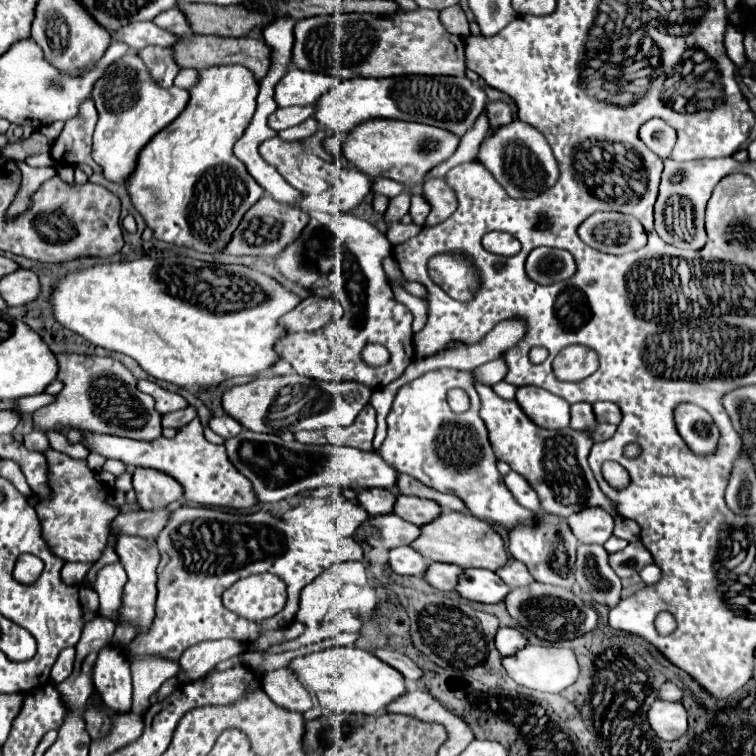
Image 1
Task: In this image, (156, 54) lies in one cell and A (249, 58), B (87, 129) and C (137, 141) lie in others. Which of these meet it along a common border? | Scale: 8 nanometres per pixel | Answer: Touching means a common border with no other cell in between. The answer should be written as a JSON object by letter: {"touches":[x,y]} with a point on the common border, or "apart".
{"A":{"touches":[174,58]},"B":"apart","C":{"touches":[149,74]}}

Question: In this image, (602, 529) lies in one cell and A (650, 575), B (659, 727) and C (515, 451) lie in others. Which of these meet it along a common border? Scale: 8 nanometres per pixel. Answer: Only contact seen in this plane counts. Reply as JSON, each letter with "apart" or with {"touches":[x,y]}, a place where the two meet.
{"A":"apart","B":"apart","C":{"touches":[594,507]}}

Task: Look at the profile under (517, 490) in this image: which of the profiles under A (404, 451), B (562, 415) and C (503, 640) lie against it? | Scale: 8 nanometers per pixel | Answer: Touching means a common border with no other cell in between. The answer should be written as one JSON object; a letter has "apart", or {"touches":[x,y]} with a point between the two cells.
{"A":{"touches":[515,498]},"B":"apart","C":"apart"}

